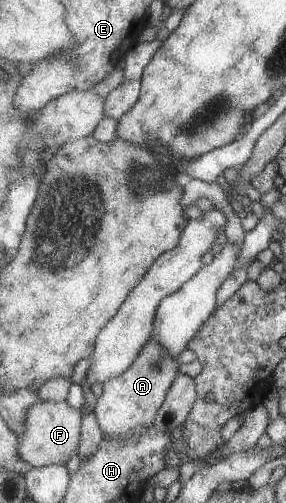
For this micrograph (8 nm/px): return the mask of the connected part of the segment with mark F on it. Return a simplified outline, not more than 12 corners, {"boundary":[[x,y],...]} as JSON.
{"boundary":[[35,403],[19,437],[34,467],[79,453],[82,409]]}

